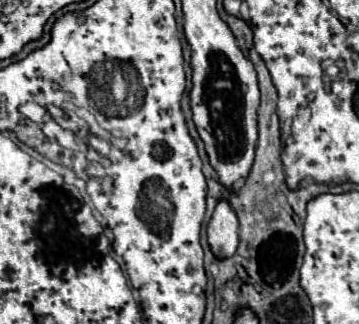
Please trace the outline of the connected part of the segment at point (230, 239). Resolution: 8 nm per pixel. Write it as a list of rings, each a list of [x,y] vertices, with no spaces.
[[[219,201],[207,225],[207,237],[215,259],[229,259],[235,255],[239,245],[237,231],[239,231],[239,223],[235,211],[229,207],[229,203]]]

